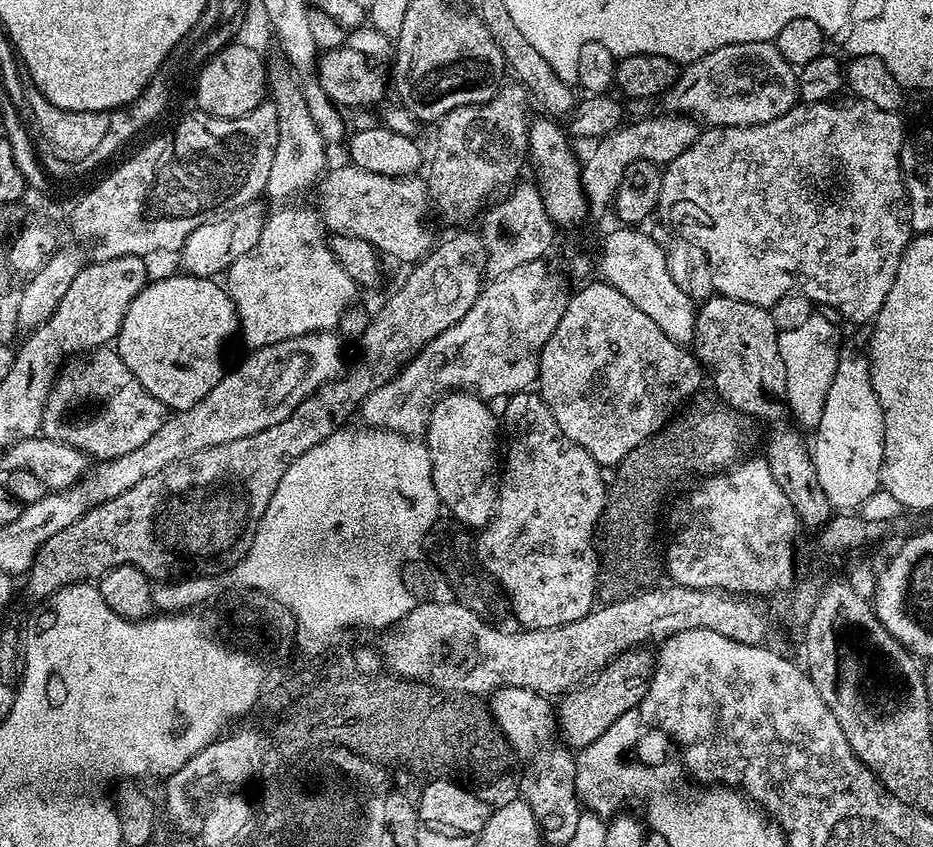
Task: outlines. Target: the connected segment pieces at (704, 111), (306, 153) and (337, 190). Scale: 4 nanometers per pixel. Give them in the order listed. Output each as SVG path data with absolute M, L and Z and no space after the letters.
M742 42L722 46L708 52L701 60L694 60L677 75L676 84L663 97L669 113L691 116L704 126L713 128L749 128L755 124L765 124L782 114L786 114L798 103L798 72L793 64L786 62L775 43Z
M276 56L276 59L270 60L266 67L268 70L267 82L270 85L270 100L276 105L276 121L278 122L278 142L266 192L267 195L272 196L292 196L299 188L304 188L307 184L315 185L325 175L324 148L326 148L326 142L318 135L316 124L308 113L306 100L303 98L301 85L297 83L298 79L293 66L284 57Z
M345 163L345 168L336 168L319 181L322 220L336 234L366 240L379 253L393 256L396 260L419 262L428 255L434 241L424 225L424 215L430 212L428 185L419 175L383 176L370 174Z

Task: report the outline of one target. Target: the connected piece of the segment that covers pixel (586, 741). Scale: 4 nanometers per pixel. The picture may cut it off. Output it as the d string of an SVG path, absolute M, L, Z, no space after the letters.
M639 649L621 652L599 672L582 682L556 702L556 724L562 730L563 739L574 748L582 749L594 743L600 735L622 715L633 711L647 692L647 679L651 673L652 660Z

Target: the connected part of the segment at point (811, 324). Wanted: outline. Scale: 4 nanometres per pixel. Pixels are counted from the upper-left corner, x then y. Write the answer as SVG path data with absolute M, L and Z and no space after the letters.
M808 316L801 324L780 332L782 366L786 366L786 403L801 429L815 430L820 424L826 394L834 382L841 347L839 330L824 316Z

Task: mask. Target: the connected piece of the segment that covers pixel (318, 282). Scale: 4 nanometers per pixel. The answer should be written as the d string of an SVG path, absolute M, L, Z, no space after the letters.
M280 208L265 219L256 245L249 252L242 252L232 267L227 269L226 291L236 305L238 328L241 333L244 331L249 349L264 350L267 344L275 346L284 340L335 329L344 307L358 292L358 285L348 277L348 271L340 265L326 240L320 237L320 228L322 220L319 215L307 216L300 208Z

